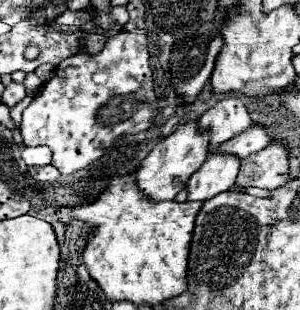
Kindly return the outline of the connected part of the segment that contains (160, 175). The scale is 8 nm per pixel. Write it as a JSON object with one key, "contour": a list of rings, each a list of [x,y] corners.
{"contour":[[[187,123],[179,127],[173,135],[159,141],[153,147],[153,151],[143,159],[141,167],[135,173],[137,189],[151,201],[175,199],[175,195],[181,189],[185,189],[193,171],[197,171],[197,167],[201,167],[201,163],[207,159],[207,153],[209,153],[209,135],[199,133],[197,123]]]}

